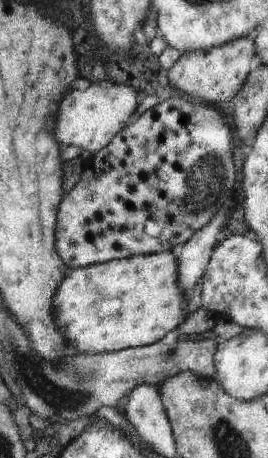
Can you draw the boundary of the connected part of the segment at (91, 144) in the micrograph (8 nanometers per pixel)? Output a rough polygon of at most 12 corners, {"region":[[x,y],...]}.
{"region":[[132,86],[69,90],[55,138],[99,152],[135,112]]}

